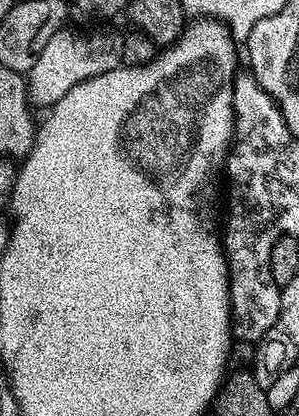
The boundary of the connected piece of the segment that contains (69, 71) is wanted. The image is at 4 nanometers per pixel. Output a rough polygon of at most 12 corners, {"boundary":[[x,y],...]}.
{"boundary":[[65,29],[26,72],[28,98],[51,109],[70,89],[124,63],[124,41]]}

